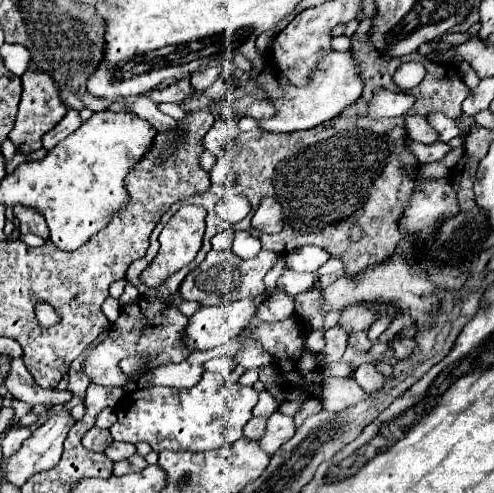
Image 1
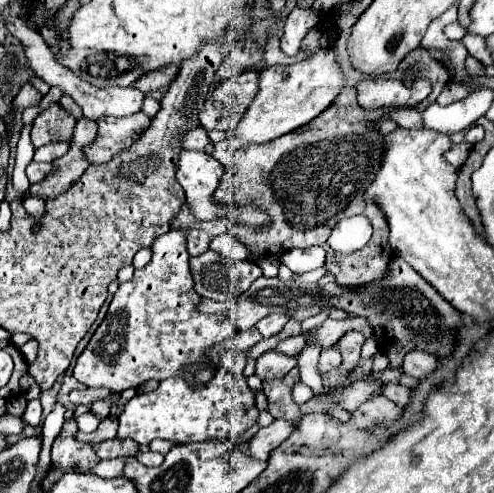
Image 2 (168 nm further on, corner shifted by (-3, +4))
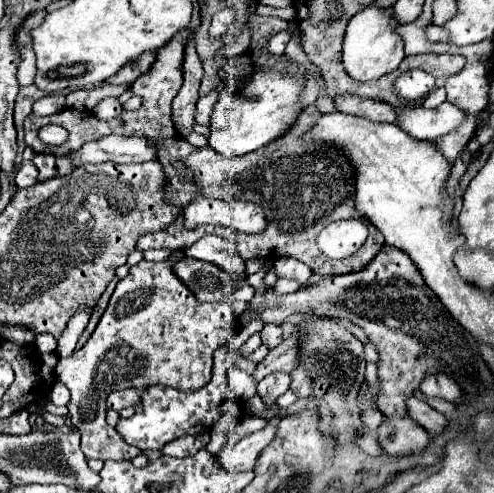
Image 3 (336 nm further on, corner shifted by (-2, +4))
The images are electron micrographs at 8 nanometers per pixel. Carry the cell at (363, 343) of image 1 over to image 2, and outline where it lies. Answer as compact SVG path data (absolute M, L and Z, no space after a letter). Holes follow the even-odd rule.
M349 330L341 336L341 340L337 342L337 348L343 356L343 362L339 366L339 374L347 376L349 372L353 372L359 364L359 358L361 358L361 346L363 346L365 338L361 336L361 332L357 330Z

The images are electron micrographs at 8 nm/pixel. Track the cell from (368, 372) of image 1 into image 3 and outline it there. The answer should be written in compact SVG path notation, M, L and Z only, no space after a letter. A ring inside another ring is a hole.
M410 396L406 400L406 406L408 406L408 416L412 420L416 420L420 426L424 426L426 430L430 430L434 434L444 430L446 418L440 412L436 412L434 408L430 408L420 396Z

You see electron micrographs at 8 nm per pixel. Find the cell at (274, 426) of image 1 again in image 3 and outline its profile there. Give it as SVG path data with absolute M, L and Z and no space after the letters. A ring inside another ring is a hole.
M268 424L266 428L242 438L238 444L224 446L222 452L218 454L220 466L224 466L228 472L254 470L260 452L274 440L274 436L276 436L276 426Z

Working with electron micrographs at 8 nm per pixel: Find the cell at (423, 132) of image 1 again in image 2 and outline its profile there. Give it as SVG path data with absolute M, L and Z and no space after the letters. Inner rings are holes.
M415 108L409 110L391 110L387 114L389 120L393 120L401 128L421 128L421 112Z

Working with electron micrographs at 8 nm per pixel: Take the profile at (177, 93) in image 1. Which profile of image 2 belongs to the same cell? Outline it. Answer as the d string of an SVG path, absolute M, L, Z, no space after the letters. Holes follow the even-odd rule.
M167 64L163 68L159 68L157 72L147 72L145 76L141 76L133 86L141 92L155 92L155 90L165 90L169 86L169 80L173 80L173 76L177 76L177 66L175 64Z

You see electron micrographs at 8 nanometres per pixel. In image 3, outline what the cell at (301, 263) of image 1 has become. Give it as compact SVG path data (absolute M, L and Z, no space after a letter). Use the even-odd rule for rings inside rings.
M282 256L274 262L274 268L280 278L294 278L300 284L306 284L308 278L312 276L312 268L308 268L304 262L292 258L292 256Z

